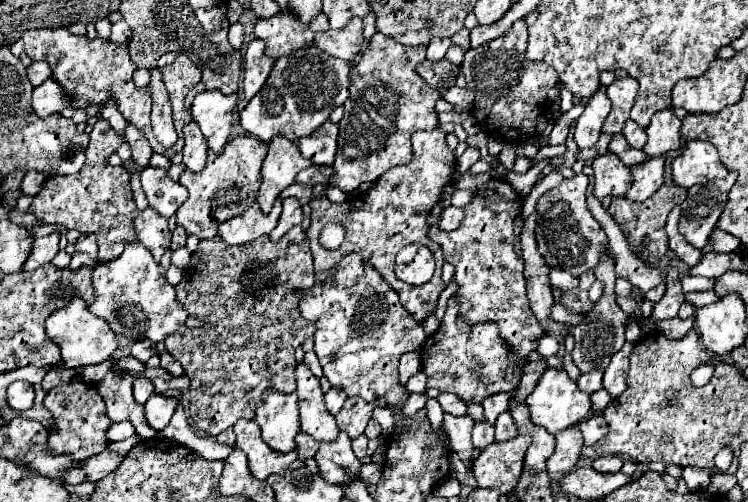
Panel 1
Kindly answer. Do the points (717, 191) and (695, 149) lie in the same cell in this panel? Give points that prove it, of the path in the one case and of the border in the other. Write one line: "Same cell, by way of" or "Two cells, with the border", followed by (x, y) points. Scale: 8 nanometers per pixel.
Two cells, with the border (688, 189), (696, 184), (704, 185), (710, 180), (725, 178), (729, 171)

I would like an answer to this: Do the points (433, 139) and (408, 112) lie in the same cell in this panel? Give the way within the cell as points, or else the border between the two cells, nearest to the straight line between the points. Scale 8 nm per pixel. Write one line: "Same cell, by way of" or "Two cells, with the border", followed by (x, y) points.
Two cells, with the border (377, 181), (394, 166), (404, 165), (412, 161), (413, 150), (410, 138), (413, 133), (416, 133), (418, 130), (433, 130), (439, 125)

